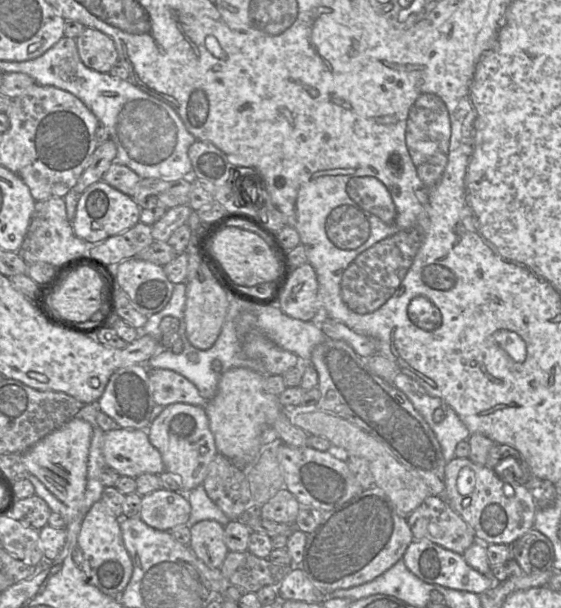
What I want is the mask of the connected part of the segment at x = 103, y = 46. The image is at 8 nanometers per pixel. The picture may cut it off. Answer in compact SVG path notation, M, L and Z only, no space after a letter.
M86 27L76 44L81 61L95 71L109 73L119 60L113 39L98 29Z

